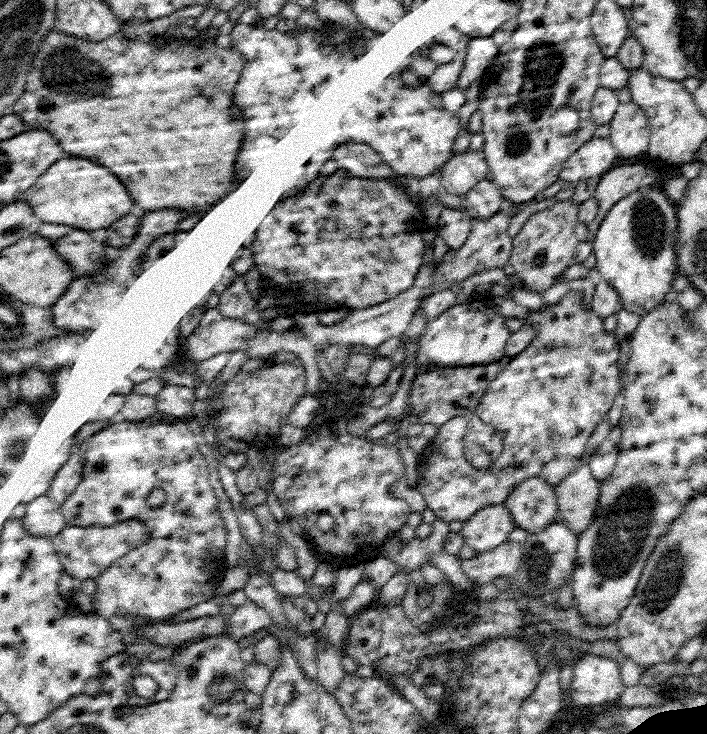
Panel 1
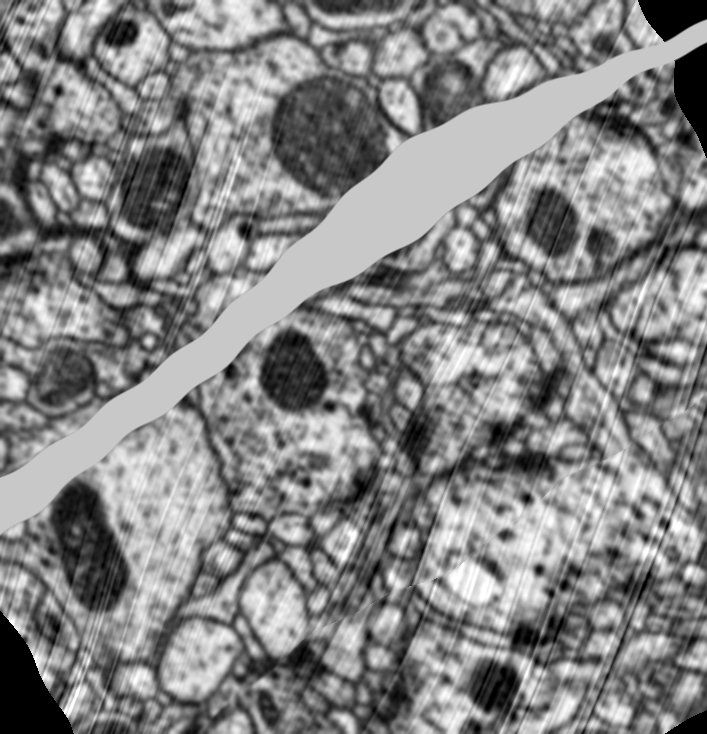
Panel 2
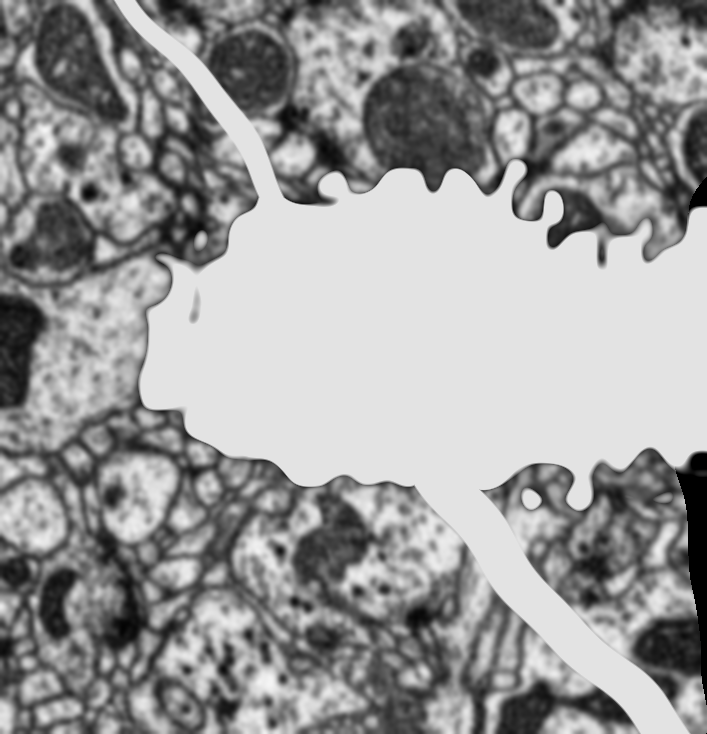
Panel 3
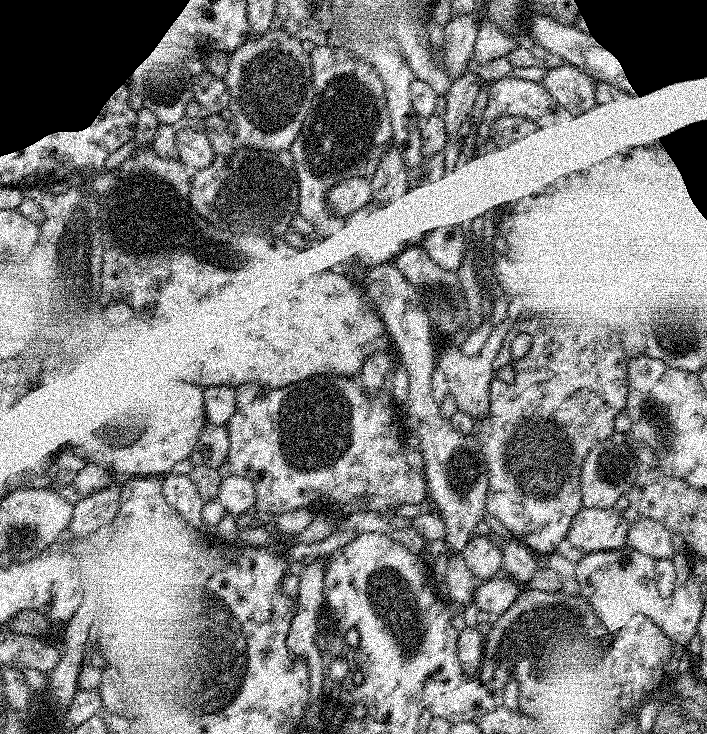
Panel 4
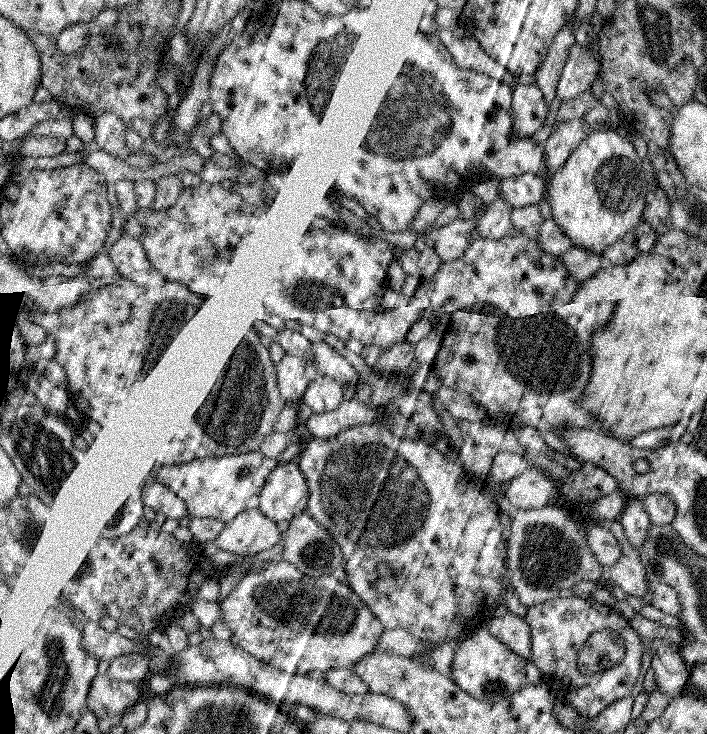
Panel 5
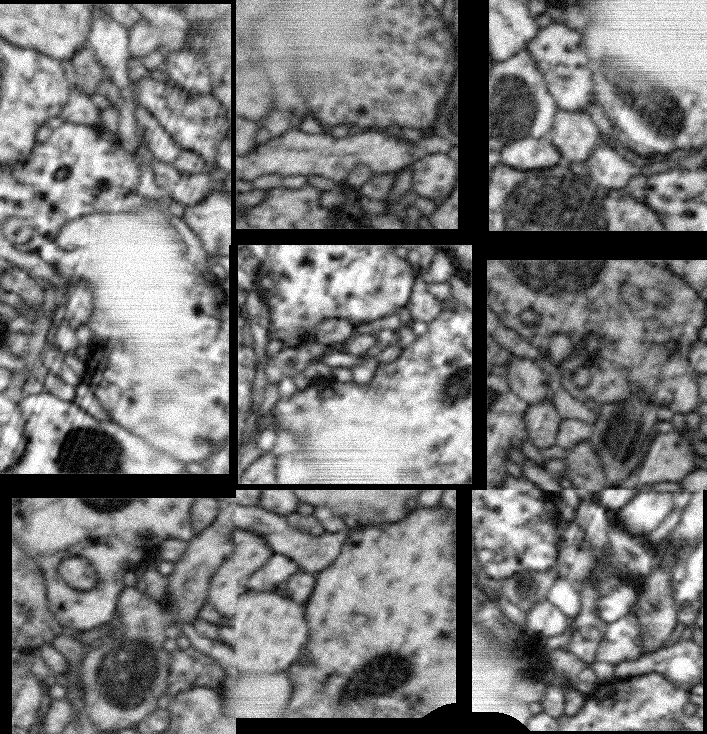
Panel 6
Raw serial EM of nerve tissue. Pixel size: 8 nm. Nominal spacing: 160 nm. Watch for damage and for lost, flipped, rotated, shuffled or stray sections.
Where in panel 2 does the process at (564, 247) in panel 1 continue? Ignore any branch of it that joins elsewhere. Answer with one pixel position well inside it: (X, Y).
(91, 178)

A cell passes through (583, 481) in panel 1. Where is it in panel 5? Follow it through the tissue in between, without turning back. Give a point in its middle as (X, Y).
(250, 533)

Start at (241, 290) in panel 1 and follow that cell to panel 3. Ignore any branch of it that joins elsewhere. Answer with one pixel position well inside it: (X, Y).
(202, 451)

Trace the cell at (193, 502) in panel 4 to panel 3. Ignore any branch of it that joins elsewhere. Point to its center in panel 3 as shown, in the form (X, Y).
(205, 484)

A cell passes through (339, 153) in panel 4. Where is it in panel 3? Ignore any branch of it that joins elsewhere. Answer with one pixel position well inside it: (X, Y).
(61, 152)

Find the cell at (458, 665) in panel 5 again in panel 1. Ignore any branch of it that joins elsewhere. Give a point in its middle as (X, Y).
(634, 245)

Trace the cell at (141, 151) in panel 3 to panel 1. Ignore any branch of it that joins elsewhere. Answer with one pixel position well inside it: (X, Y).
(482, 200)

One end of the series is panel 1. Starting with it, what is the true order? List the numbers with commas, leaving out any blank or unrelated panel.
1, 6, 2, 3, 5, 4

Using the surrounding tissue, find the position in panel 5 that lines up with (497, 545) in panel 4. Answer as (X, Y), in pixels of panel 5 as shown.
(335, 411)

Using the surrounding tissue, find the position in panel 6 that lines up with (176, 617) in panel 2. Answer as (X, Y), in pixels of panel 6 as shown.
(305, 637)

